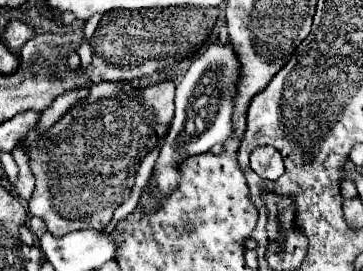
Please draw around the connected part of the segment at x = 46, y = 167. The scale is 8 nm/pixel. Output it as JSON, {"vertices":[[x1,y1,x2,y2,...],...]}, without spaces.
{"vertices":[[159,81,155,85,137,87,129,93,121,91,95,103,77,101,51,129,39,131,39,127,35,127,31,133,27,133,17,147,25,149,31,171,39,181,39,201,43,199,43,207,29,207,29,213,41,217,47,225,47,231,53,235,67,235,83,227,105,229,113,217,113,211,129,199,135,185,135,173,143,157,151,153,165,137,165,131,173,119,173,99,175,83]]}

